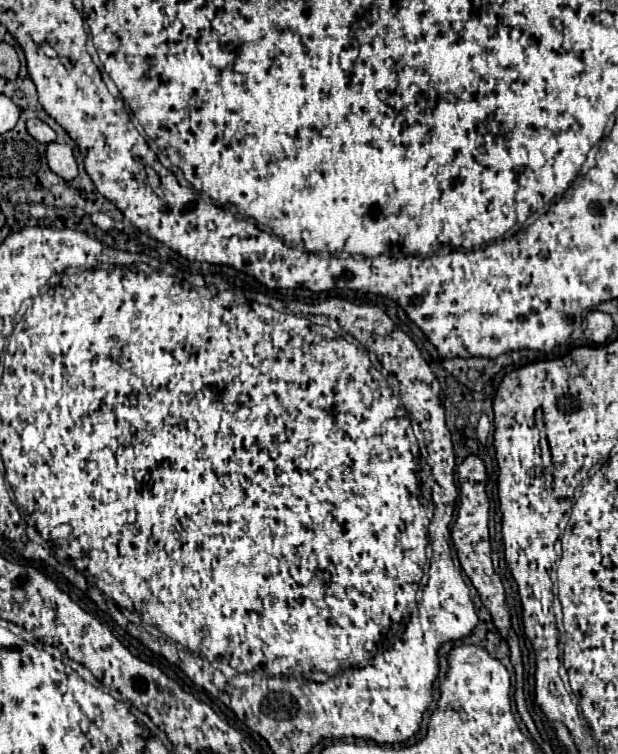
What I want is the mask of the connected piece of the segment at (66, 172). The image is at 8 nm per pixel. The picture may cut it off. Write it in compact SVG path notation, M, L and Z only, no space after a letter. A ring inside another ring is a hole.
M51 142L47 146L47 164L63 180L73 180L77 176L77 162L67 144Z

